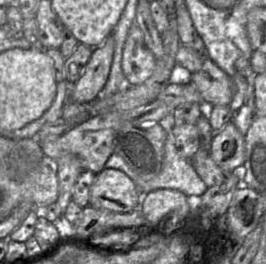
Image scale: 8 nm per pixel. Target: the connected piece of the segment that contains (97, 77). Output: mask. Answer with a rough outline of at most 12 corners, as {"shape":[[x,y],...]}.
{"shape":[[115,42],[93,48],[71,100],[90,103],[109,78]]}

